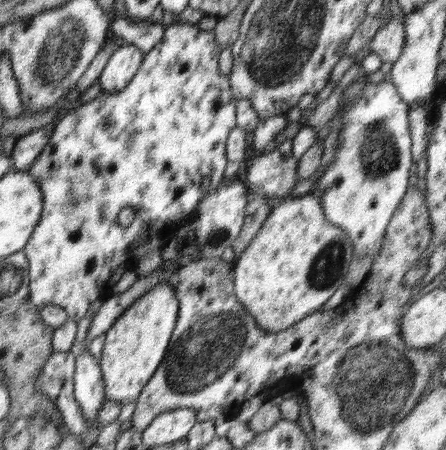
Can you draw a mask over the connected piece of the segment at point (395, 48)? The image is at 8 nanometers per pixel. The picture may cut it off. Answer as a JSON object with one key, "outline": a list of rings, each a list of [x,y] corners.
{"outline":[[[394,18],[385,20],[375,36],[368,42],[367,49],[379,55],[383,62],[394,63],[406,43],[404,24]]]}

